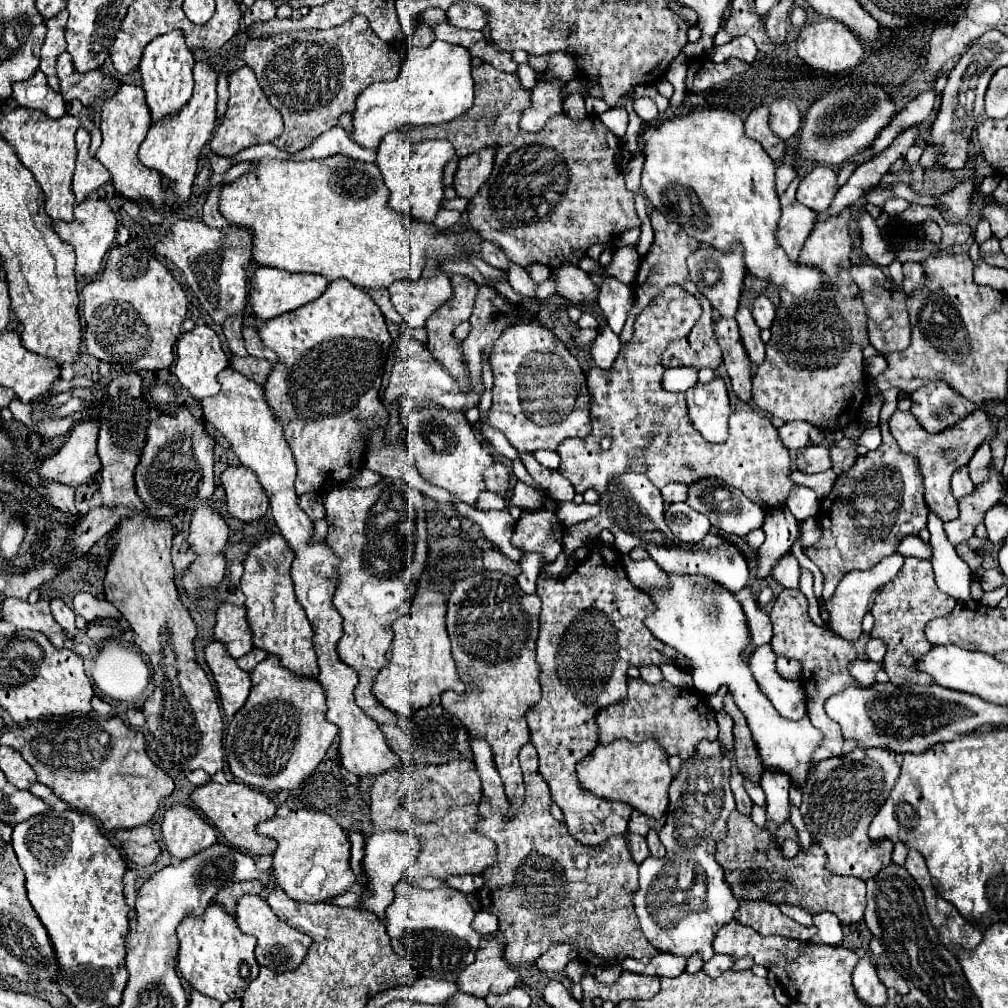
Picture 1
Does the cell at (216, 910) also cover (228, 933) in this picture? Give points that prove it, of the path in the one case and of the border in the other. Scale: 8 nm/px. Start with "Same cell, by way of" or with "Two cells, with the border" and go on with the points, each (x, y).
Same cell, by way of (220, 923)

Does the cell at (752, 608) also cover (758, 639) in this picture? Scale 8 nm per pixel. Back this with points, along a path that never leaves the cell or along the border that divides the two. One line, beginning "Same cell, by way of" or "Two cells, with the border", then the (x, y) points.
Same cell, by way of (755, 618)

